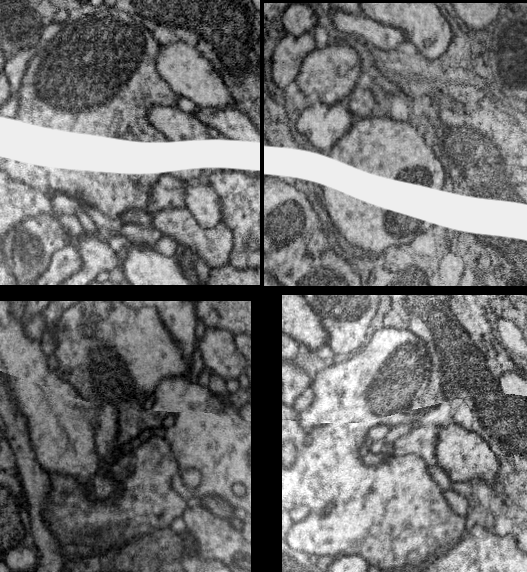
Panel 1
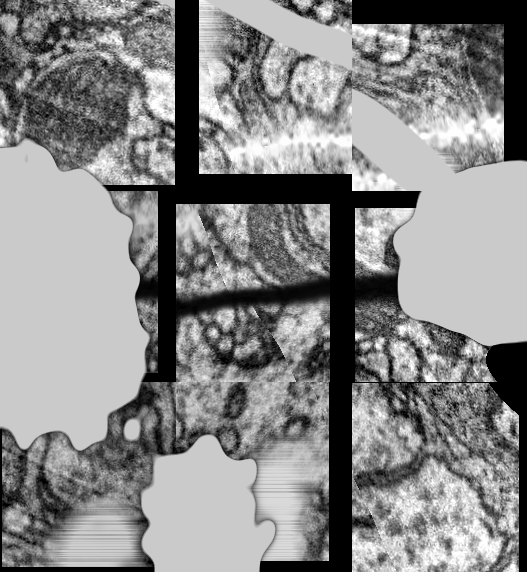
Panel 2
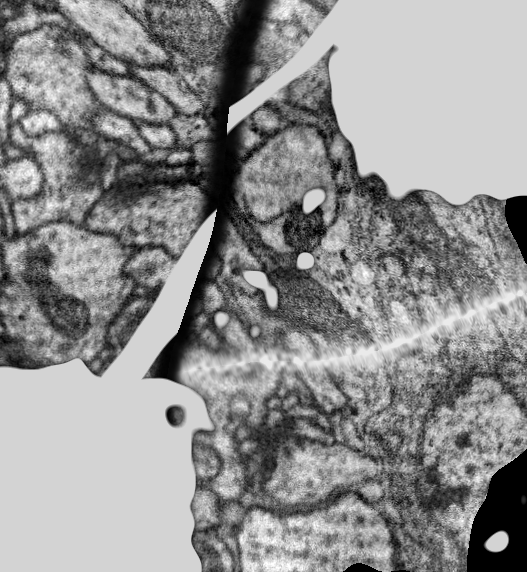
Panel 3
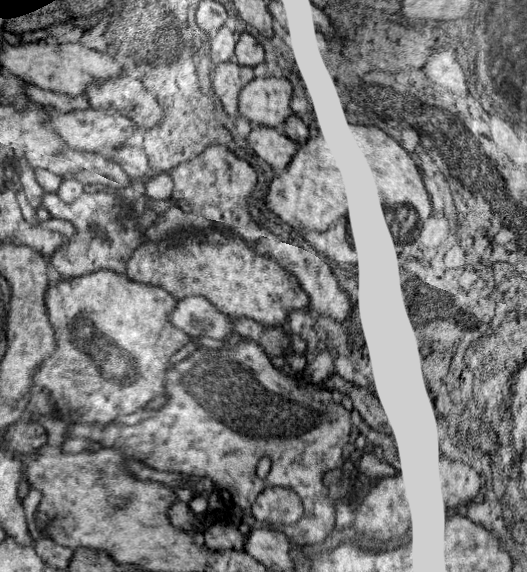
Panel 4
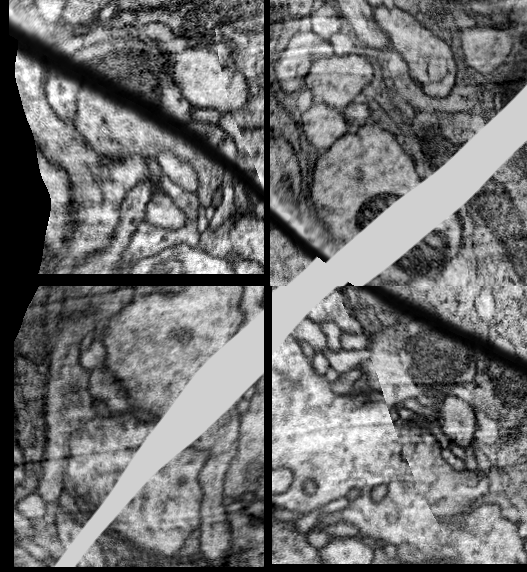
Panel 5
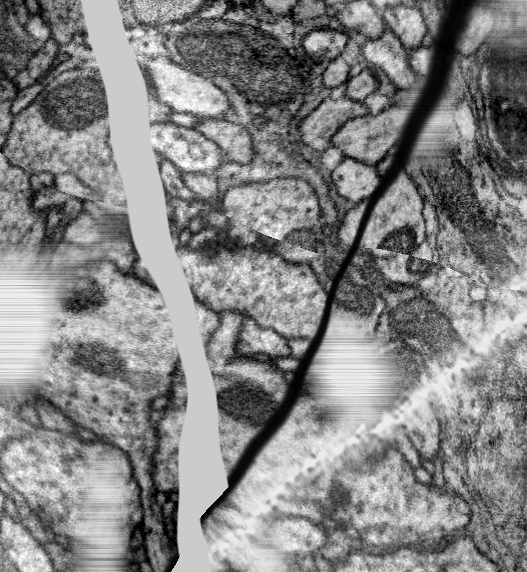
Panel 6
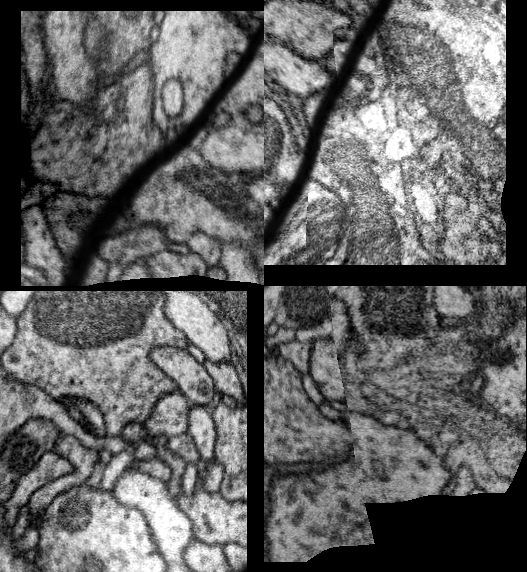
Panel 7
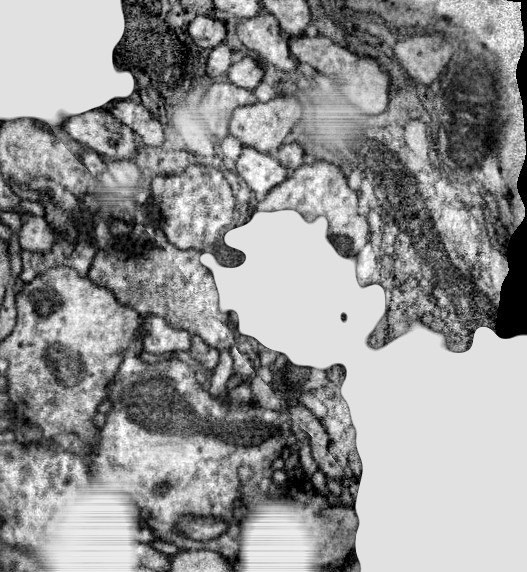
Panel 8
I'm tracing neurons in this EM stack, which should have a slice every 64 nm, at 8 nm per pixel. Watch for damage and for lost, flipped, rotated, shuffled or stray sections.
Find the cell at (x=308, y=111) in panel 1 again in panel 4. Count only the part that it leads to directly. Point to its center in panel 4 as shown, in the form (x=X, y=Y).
(x=272, y=146)

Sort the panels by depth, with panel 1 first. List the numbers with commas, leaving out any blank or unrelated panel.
1, 7, 2, 5, 6, 8, 3, 4

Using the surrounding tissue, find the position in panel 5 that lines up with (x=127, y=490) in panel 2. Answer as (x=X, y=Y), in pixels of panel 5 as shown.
(x=160, y=521)

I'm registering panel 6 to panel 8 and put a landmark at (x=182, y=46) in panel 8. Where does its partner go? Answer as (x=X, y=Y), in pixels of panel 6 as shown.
(x=287, y=64)

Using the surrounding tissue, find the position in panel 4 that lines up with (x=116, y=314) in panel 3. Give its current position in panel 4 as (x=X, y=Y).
(x=176, y=361)

